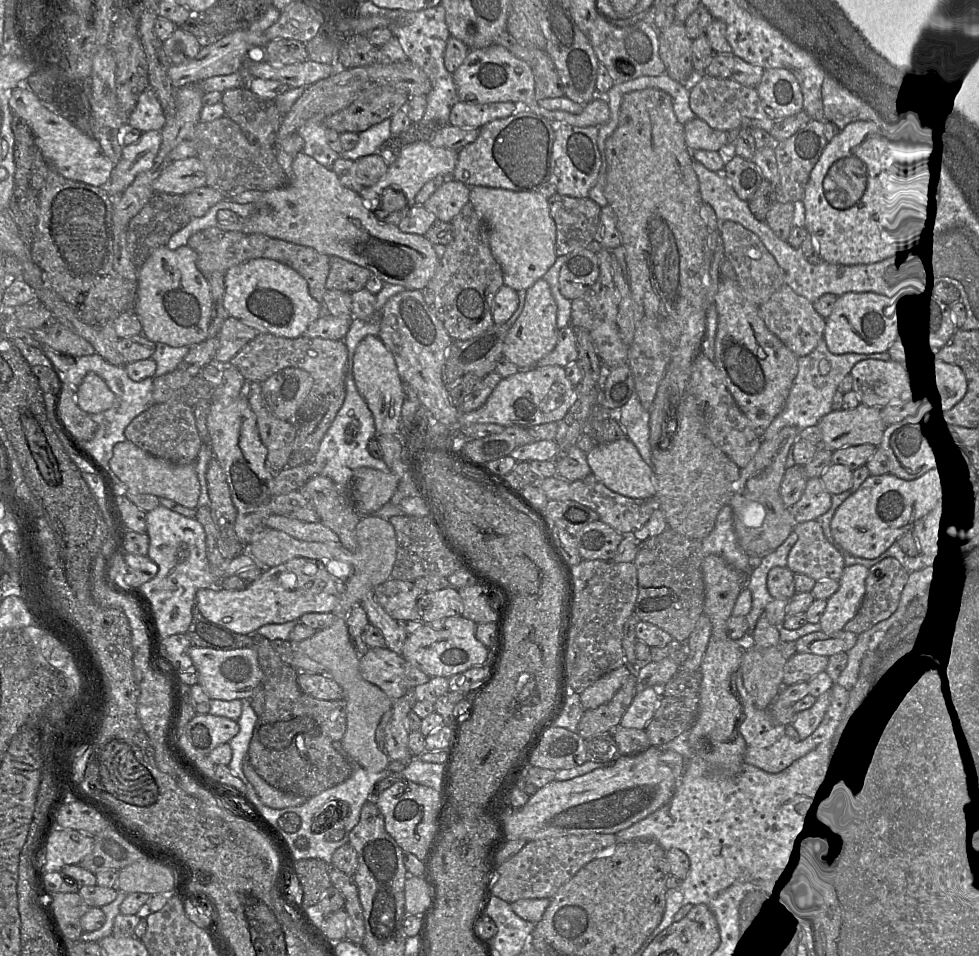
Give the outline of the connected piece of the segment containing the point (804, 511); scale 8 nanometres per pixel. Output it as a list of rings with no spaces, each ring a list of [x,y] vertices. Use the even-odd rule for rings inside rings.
[[[821,478],[808,479],[805,490],[790,510],[795,523],[816,520],[826,513],[832,504],[832,494],[825,488]]]

